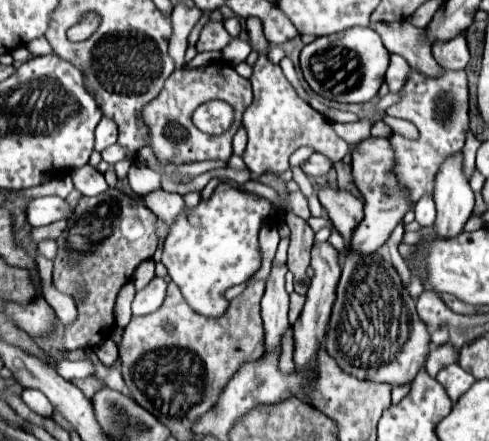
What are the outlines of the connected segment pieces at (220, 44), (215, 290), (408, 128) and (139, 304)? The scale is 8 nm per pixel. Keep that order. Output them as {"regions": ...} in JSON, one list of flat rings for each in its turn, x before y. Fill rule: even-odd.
{"regions":[[[208,21,200,33,200,39,196,43,196,51,204,53,204,51,220,51,230,43,230,35,226,33,222,23,212,23]],[[220,183,208,201,200,201,196,209,184,209,184,213,176,219,170,229,170,235,164,245,162,263,168,269,172,281,180,287,186,303,204,317,222,317,228,307,228,299,224,297,226,289,248,281,262,265,262,253,258,243,260,227,272,219,272,203,254,193,246,193,234,189,230,185]],[[386,115,384,122,392,129,393,133,400,133,409,139,418,137,417,128,410,122]],[[154,277,142,291,136,293,132,303,132,315,140,317,156,311,162,305,164,297,166,297,166,281,160,277]]]}

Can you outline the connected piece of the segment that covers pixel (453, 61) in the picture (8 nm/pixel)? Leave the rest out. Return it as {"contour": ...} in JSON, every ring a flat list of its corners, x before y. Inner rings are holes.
{"contour":[[458,33,450,41,438,41,432,47,432,55,438,61,440,67,446,69,464,69,470,61,470,51,468,51,468,41,466,33]]}

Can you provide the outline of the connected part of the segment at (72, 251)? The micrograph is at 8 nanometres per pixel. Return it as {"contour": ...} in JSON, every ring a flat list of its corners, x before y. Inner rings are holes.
{"contour":[[108,189,102,195,96,197,82,197,74,209,74,213,68,219,68,227,64,233,56,239,58,253,54,259,54,275,52,283,54,287,76,299,78,317,74,323,64,325,64,349,92,349,98,343,102,343,108,333,114,329,114,303,116,295,122,285,126,285,134,273,134,269,144,261,150,259,158,245,158,233,156,233,156,215,140,205,134,205,120,189]]}

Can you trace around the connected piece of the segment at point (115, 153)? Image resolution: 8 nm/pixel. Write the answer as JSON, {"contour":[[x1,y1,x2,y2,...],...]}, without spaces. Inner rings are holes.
{"contour":[[114,143,112,147,108,147,108,149,104,149,101,153,102,159,106,161,106,163,110,163,110,165,114,165,114,163,118,163,118,161,122,161,122,159,130,159,132,155,122,147,122,145,118,145,118,143]]}

